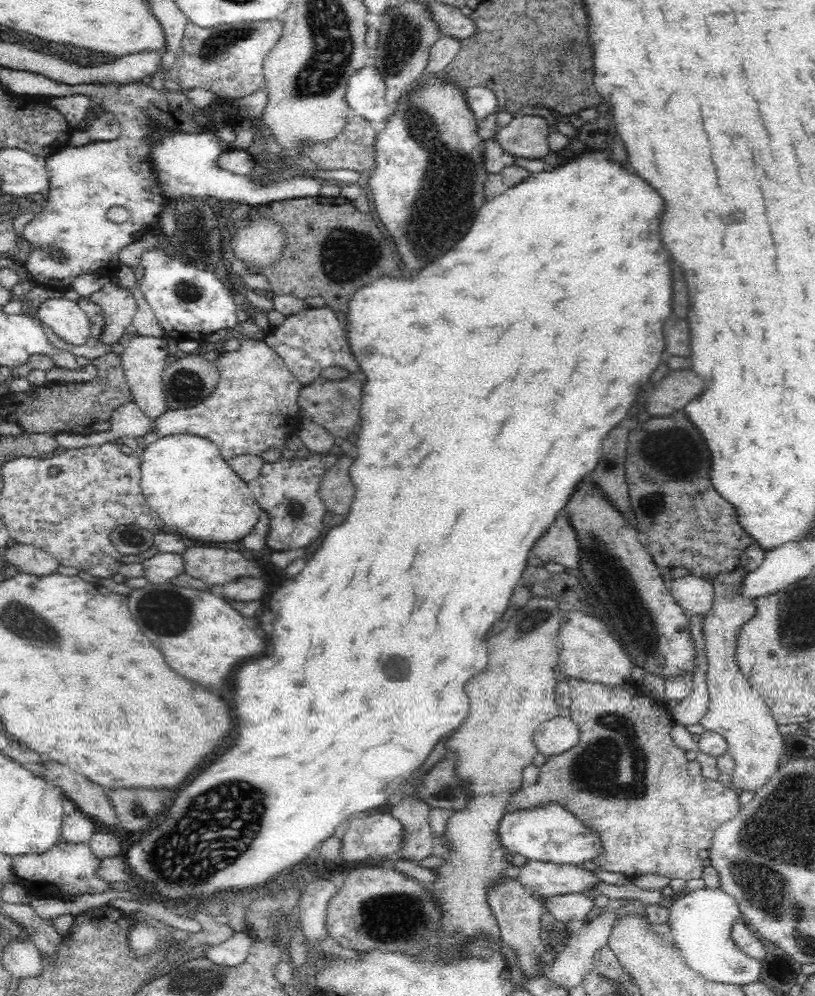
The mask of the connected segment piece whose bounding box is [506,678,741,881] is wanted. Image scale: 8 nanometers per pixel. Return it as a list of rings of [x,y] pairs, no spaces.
[[[572,678],[569,680],[570,687],[570,717],[577,724],[579,728],[578,742],[559,755],[547,757],[546,762],[540,766],[540,773],[535,785],[530,787],[523,785],[516,796],[512,798],[512,802],[508,804],[506,812],[514,809],[525,809],[526,807],[535,807],[536,805],[543,805],[547,800],[560,801],[564,807],[568,807],[570,811],[574,811],[584,823],[594,825],[596,831],[600,833],[602,841],[604,841],[604,852],[600,852],[591,862],[597,864],[602,870],[610,872],[621,872],[628,876],[628,878],[636,878],[642,874],[660,874],[670,879],[682,878],[685,881],[692,880],[692,878],[700,878],[702,876],[702,869],[706,868],[703,863],[704,857],[710,852],[712,848],[713,836],[717,828],[738,816],[740,807],[739,793],[736,788],[726,786],[718,780],[706,780],[704,778],[692,778],[690,771],[688,771],[687,754],[685,750],[680,749],[674,744],[673,738],[670,736],[670,729],[673,725],[673,720],[669,714],[669,708],[666,706],[664,699],[654,699],[654,696],[647,694],[644,687],[638,682],[626,682],[622,685],[603,685],[594,684],[592,682],[584,682]]]

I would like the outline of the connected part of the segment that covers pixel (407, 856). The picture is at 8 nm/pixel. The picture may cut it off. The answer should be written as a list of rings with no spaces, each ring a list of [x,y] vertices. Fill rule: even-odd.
[[[403,794],[401,802],[391,809],[391,815],[402,825],[398,856],[403,860],[417,863],[428,859],[435,849],[436,840],[428,820],[429,810],[427,804],[409,794]]]

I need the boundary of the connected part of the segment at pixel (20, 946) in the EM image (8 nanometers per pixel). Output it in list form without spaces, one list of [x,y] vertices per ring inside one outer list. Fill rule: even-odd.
[[[14,937],[1,948],[1,961],[15,978],[38,976],[41,958],[38,947],[26,937]]]

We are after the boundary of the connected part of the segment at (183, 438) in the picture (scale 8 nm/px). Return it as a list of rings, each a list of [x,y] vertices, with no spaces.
[[[188,434],[166,436],[148,445],[139,454],[143,496],[170,533],[200,542],[239,542],[254,531],[262,509],[252,497],[247,483],[232,470],[209,440]]]

